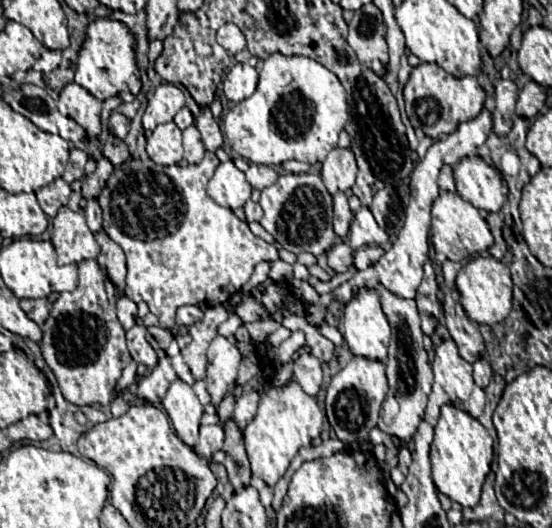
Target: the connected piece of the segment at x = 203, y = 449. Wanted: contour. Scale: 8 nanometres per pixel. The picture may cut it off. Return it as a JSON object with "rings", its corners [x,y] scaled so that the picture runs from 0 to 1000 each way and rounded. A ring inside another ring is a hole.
{"rings":[[[362,807],[362,841],[359,856],[366,867],[380,867],[388,856],[395,856],[406,841],[406,814],[391,807]]]}

